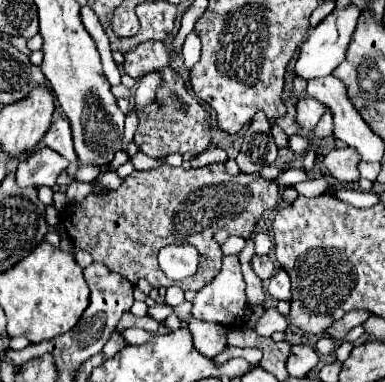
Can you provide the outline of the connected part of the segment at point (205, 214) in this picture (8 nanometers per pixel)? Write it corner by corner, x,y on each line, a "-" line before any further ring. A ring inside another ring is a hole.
209,164
197,170
183,170
173,166
159,166
145,172
133,172
127,178
123,178
123,184
117,190
105,190
101,194
89,194
83,202
71,204
67,210
61,212
59,220
63,222
69,238
79,250
85,250
93,256
95,262
105,264
111,272
121,274
131,284
137,284
141,278
151,282
153,288
161,286
173,286
179,284
183,290
201,290
219,274
221,270
221,246
213,240
213,234
217,230
227,230
233,236
251,238
255,234
255,224
259,216
267,208
275,208
279,202
279,188
273,180
261,178
261,174
239,174
229,176
223,164
-
169,244
189,244
199,252
199,270
195,278
187,278
181,282
169,280
165,274
161,274
161,268
157,264
157,254
163,246

